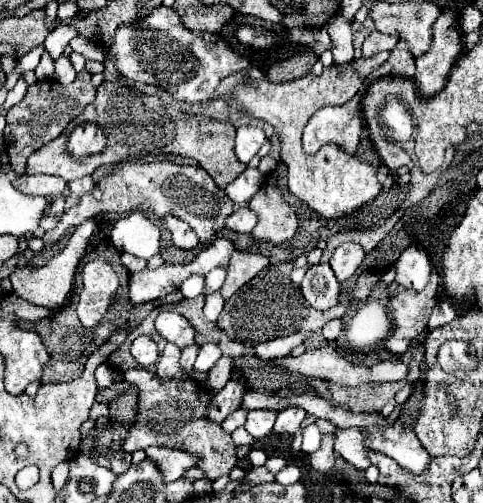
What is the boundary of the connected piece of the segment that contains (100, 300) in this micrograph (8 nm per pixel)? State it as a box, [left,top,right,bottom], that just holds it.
[77,260,119,328]

